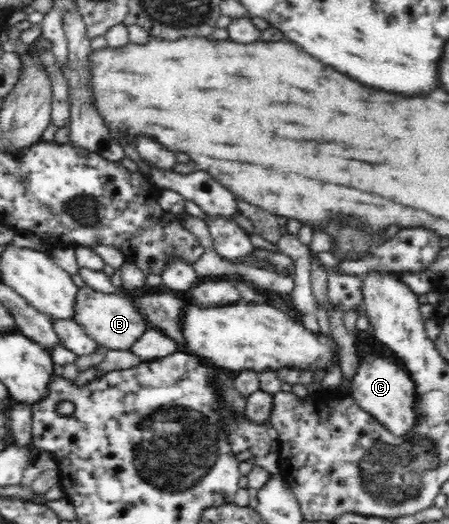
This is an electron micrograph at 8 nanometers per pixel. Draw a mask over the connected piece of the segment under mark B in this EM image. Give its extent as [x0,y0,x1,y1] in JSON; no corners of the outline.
[72,284,151,350]

